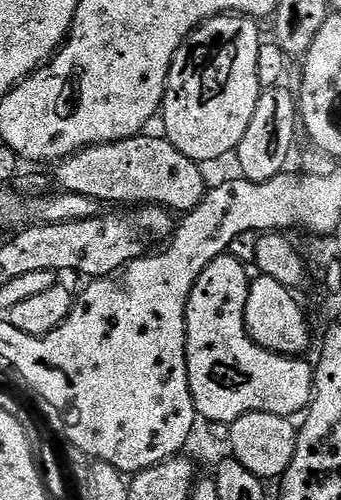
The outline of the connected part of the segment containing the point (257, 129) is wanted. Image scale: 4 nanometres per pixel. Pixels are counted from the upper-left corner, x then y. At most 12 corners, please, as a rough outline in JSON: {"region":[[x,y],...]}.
{"region":[[263,90],[241,136],[238,173],[249,182],[288,169],[297,98]]}

